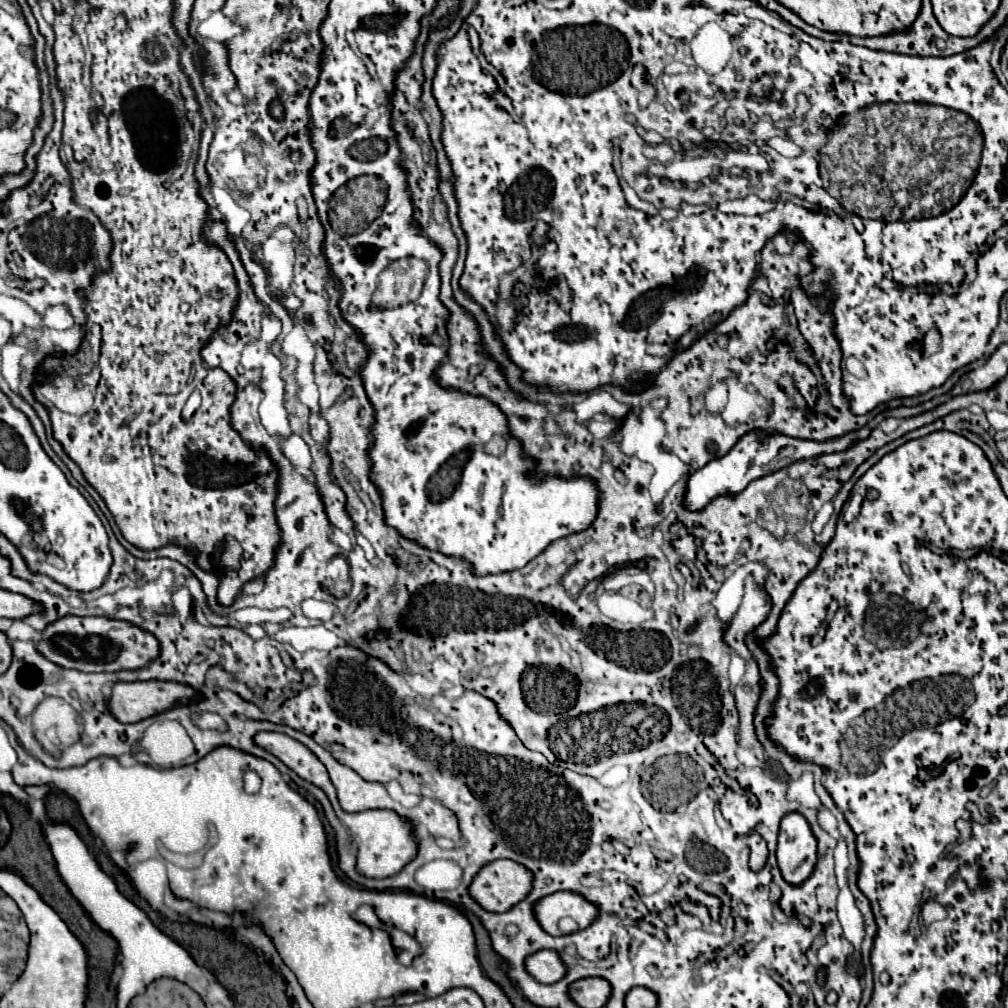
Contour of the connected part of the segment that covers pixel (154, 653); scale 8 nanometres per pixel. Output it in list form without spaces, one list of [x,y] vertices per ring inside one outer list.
[[[66,616],[50,624],[42,632],[42,640],[36,646],[48,660],[62,668],[74,668],[80,672],[120,672],[140,670],[160,656],[160,642],[148,630],[106,616]]]

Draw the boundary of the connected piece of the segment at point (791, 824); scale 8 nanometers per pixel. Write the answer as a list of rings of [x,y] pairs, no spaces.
[[[790,812],[780,822],[778,866],[790,884],[802,884],[816,866],[816,838],[800,812]]]

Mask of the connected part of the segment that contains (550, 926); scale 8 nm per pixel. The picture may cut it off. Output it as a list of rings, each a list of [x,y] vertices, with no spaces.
[[[556,892],[550,894],[534,904],[536,918],[540,926],[550,934],[550,936],[562,936],[558,922],[564,916],[570,916],[578,922],[580,928],[588,928],[592,922],[596,922],[596,914],[600,908],[592,902],[588,902],[582,894],[576,892]]]

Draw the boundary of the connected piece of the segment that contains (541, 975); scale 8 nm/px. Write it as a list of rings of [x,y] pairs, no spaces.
[[[540,950],[532,954],[526,960],[526,968],[538,982],[544,984],[554,984],[568,972],[568,966],[560,962],[560,954],[556,954],[556,950]]]

